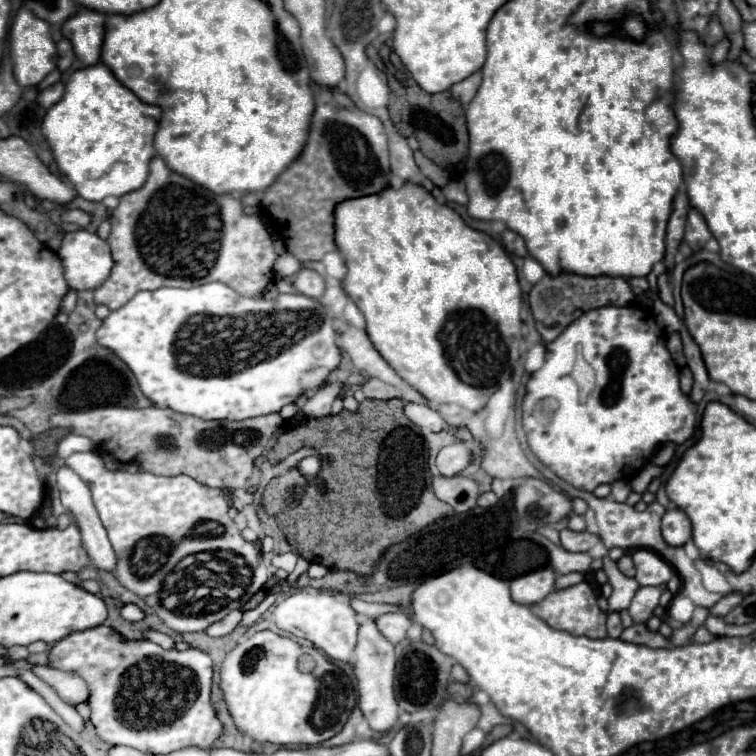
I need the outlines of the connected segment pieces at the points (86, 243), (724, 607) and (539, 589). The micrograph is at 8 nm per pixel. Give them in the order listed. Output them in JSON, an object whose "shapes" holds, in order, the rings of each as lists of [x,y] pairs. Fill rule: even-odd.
{"shapes":[[[[86,228],[68,232],[58,252],[64,264],[64,278],[74,290],[94,290],[112,270],[110,246]]],[[[742,592],[726,594],[714,608],[710,608],[710,612],[716,614],[716,616],[726,616],[734,606],[738,606],[738,604],[744,600],[744,596],[746,596],[746,594],[742,594]]],[[[544,568],[544,570],[536,570],[524,576],[518,576],[510,582],[510,592],[512,592],[512,600],[524,606],[536,604],[540,600],[544,600],[552,588],[554,588],[554,570],[552,568]]]]}

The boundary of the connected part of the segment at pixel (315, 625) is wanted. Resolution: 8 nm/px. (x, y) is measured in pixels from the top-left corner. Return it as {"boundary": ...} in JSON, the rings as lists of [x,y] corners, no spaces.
{"boundary":[[[300,590],[276,604],[272,620],[280,630],[310,640],[316,648],[326,652],[330,660],[340,660],[340,662],[352,660],[352,650],[356,646],[356,632],[358,632],[358,616],[346,600],[328,592]]]}

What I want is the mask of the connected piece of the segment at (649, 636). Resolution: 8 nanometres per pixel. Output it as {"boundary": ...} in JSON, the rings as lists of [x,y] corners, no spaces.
{"boundary":[[[634,624],[634,626],[626,628],[620,638],[626,640],[626,642],[632,642],[632,644],[646,644],[646,646],[652,646],[652,648],[670,646],[668,640],[660,632],[652,632],[646,624]]]}

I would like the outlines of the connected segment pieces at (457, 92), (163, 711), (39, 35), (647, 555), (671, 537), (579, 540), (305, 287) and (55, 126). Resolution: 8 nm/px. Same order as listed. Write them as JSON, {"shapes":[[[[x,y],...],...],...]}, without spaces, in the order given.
{"shapes":[[[[476,72],[476,74],[472,74],[470,78],[454,84],[450,92],[452,92],[452,96],[454,96],[462,106],[468,106],[468,104],[472,102],[472,98],[476,96],[476,90],[478,90],[480,82],[482,82],[482,74]]],[[[98,626],[62,638],[50,652],[50,666],[74,670],[88,682],[92,692],[88,700],[92,710],[90,722],[96,726],[102,742],[132,746],[152,754],[168,754],[186,746],[210,748],[222,734],[222,724],[210,704],[212,658],[196,648],[184,652],[164,650],[158,644],[126,640],[112,628]]],[[[20,8],[12,28],[10,28],[10,56],[14,62],[14,74],[20,86],[36,86],[44,80],[46,74],[50,74],[56,68],[56,44],[52,42],[52,34],[50,32],[50,24],[36,18],[28,8]]],[[[634,550],[632,560],[636,566],[636,580],[640,586],[660,586],[666,584],[674,570],[652,550]]],[[[668,510],[662,518],[662,538],[670,546],[684,546],[692,538],[692,524],[682,510]]],[[[562,530],[560,532],[562,546],[570,552],[588,552],[594,544],[600,542],[598,534],[588,534],[588,532],[572,532],[572,530]]],[[[302,268],[294,278],[294,288],[310,298],[318,298],[324,294],[324,278],[308,268]]],[[[96,64],[76,70],[66,82],[66,92],[42,122],[42,132],[52,148],[60,174],[64,174],[84,200],[124,196],[144,186],[148,164],[156,156],[152,138],[158,130],[162,108],[142,104],[132,90],[116,80],[108,66]]]]}

